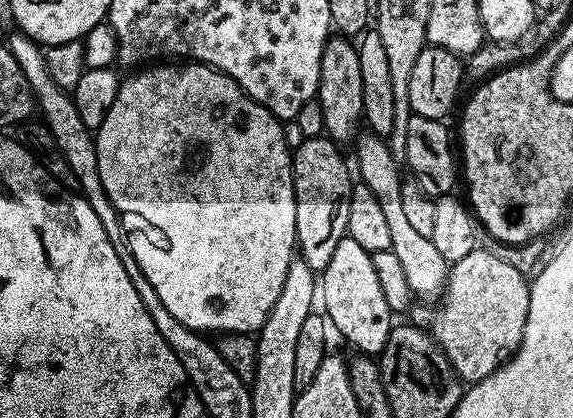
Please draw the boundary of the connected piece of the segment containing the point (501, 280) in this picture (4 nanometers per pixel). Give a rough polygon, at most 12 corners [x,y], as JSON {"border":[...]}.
{"border":[[493,249],[453,263],[421,326],[463,383],[518,351],[531,287]]}

